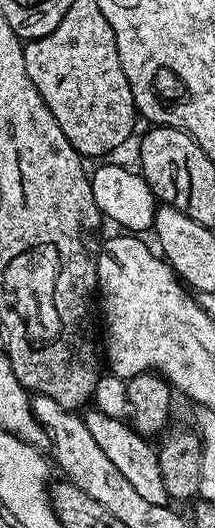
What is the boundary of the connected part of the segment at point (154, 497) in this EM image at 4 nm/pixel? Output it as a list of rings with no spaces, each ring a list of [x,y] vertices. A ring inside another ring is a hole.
[[[88,408],[82,414],[86,428],[90,428],[90,436],[94,436],[98,448],[106,452],[110,464],[126,476],[126,481],[142,500],[150,504],[159,506],[169,505],[170,499],[166,492],[166,484],[162,484],[162,468],[160,467],[160,455],[155,445],[151,446],[149,439],[145,435],[132,429],[131,425],[123,417],[112,412],[105,412],[100,408]]]

